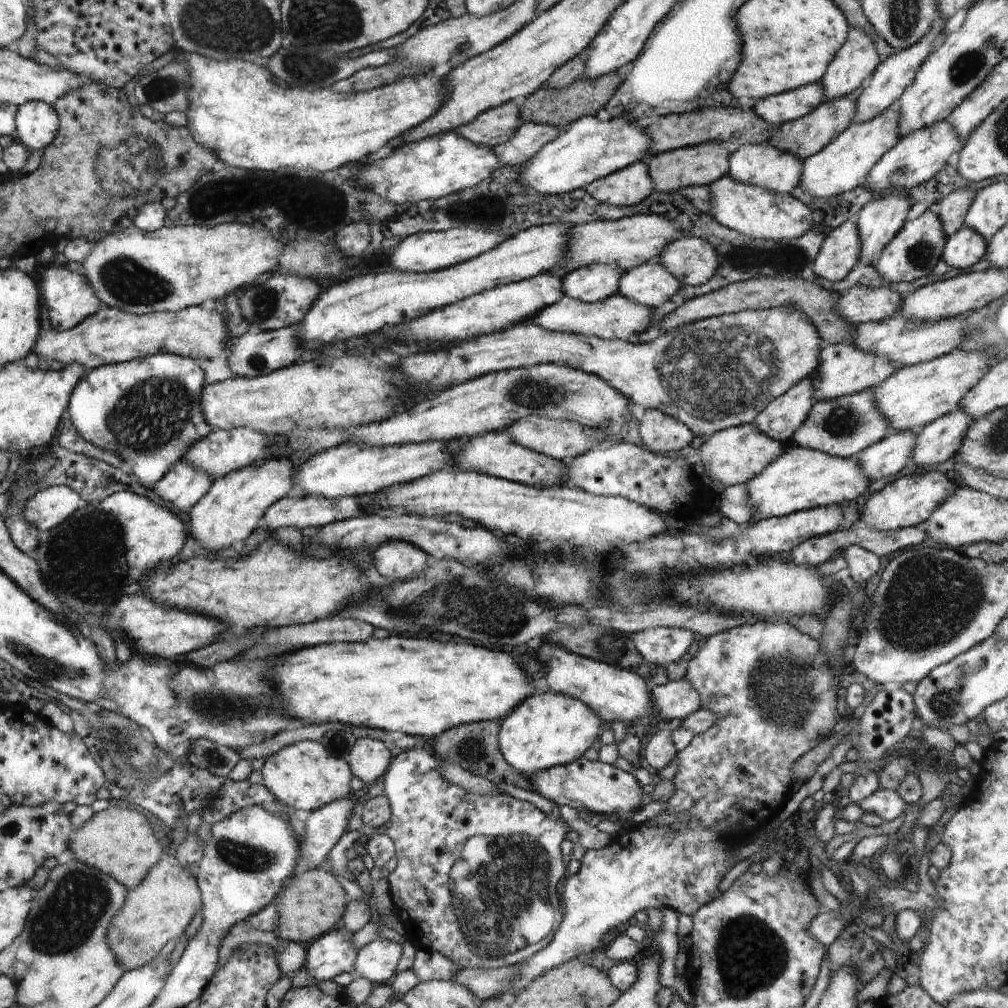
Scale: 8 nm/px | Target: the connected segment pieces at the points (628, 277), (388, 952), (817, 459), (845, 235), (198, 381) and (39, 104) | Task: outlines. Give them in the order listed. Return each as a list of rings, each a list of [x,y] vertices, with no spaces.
[[[656,260],[624,272],[620,279],[618,295],[655,309],[672,298],[681,284]]]
[[[379,936],[358,951],[355,976],[367,978],[374,984],[386,984],[398,973],[396,966],[401,956],[401,944]]]
[[[789,445],[774,462],[747,482],[752,512],[781,517],[814,507],[856,502],[868,490],[871,480],[855,457],[835,457],[803,446]]]
[[[856,220],[844,221],[824,239],[813,271],[826,280],[842,280],[861,260],[861,238]]]
[[[156,353],[155,355],[144,357],[143,359],[134,359],[125,363],[114,363],[109,365],[99,366],[97,369],[92,369],[86,372],[82,378],[82,386],[78,386],[78,390],[73,390],[70,397],[70,418],[80,436],[91,442],[94,446],[104,449],[105,451],[112,451],[116,453],[124,462],[125,469],[137,478],[137,481],[145,487],[155,486],[157,482],[162,480],[162,477],[181,461],[185,454],[189,452],[189,448],[201,438],[208,437],[210,433],[214,432],[214,428],[209,425],[205,419],[205,414],[202,408],[201,392],[206,386],[204,371],[200,368],[196,359],[192,357],[183,357],[182,355],[175,355],[172,353]]]
[[[30,101],[19,107],[16,125],[16,139],[30,152],[52,145],[61,128],[53,105],[42,101]]]

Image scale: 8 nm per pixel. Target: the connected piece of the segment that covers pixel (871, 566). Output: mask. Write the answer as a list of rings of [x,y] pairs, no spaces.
[[[848,545],[844,549],[844,558],[850,569],[850,578],[855,584],[870,586],[882,571],[879,556],[860,545]]]

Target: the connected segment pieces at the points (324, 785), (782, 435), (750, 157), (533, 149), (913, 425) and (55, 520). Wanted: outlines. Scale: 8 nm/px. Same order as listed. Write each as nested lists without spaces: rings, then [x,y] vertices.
[[[300,741],[281,748],[276,754],[266,757],[261,768],[264,786],[282,804],[288,804],[298,810],[312,812],[329,802],[348,797],[353,779],[347,761],[334,757],[316,741]]]
[[[810,377],[802,379],[782,396],[774,398],[752,423],[773,439],[790,443],[818,398],[814,390]]]
[[[753,141],[741,143],[739,148],[729,156],[728,172],[732,178],[743,183],[758,185],[775,193],[791,193],[799,186],[804,159],[778,150],[767,142]]]
[[[522,122],[508,142],[492,147],[500,164],[524,166],[545,145],[552,142],[563,128],[542,123]]]
[[[958,348],[944,356],[904,366],[872,390],[875,405],[879,406],[880,413],[897,432],[919,432],[933,420],[958,410],[961,400],[970,394],[973,386],[988,372],[994,361],[988,362],[982,352]]]
[[[66,485],[36,491],[23,510],[25,519],[38,530],[50,530],[79,508],[79,494]]]

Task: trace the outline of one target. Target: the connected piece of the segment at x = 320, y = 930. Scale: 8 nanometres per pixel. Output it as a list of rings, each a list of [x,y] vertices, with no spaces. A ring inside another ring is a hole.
[[[326,867],[306,868],[286,882],[278,898],[278,920],[273,932],[281,943],[306,944],[339,927],[349,900],[344,888]]]

